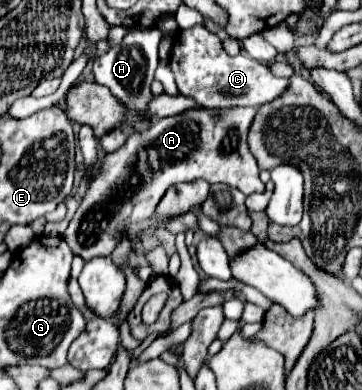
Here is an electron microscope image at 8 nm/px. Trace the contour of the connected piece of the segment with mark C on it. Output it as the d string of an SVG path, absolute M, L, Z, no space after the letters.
M204 27L184 29L178 33L170 55L170 69L174 73L180 93L194 97L196 103L206 109L260 107L262 103L278 99L290 85L288 79L272 75L268 65L262 65L248 55L228 57L222 49L218 35L210 33Z

